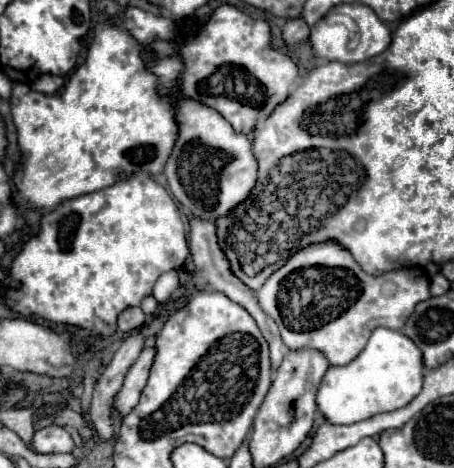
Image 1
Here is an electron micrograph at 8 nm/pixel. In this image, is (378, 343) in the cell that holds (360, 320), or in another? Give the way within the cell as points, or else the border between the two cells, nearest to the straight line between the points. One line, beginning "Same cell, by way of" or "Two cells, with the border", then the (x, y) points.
Two cells, with the border (331, 366), (347, 365), (352, 359), (355, 359), (366, 346), (367, 340), (374, 329), (384, 326), (388, 329), (401, 330)

